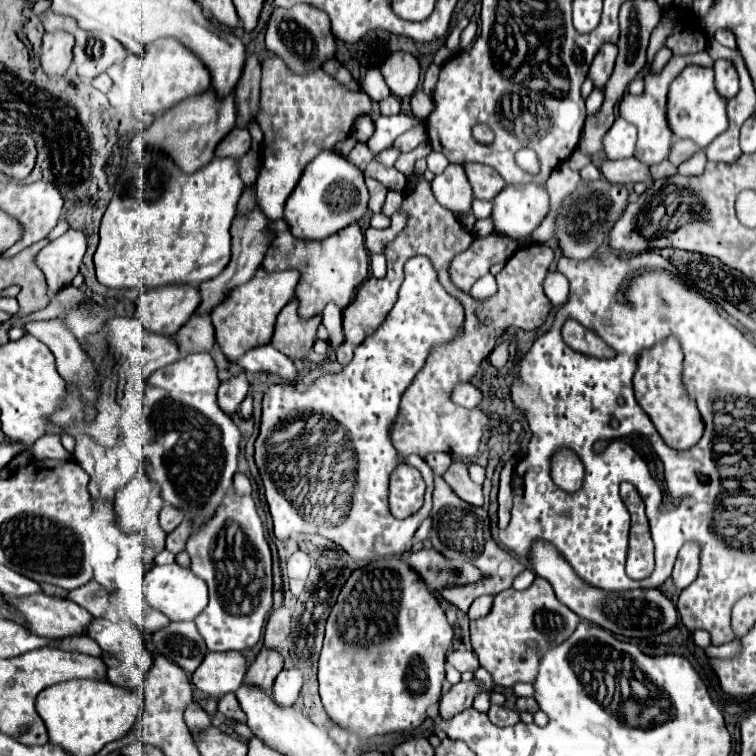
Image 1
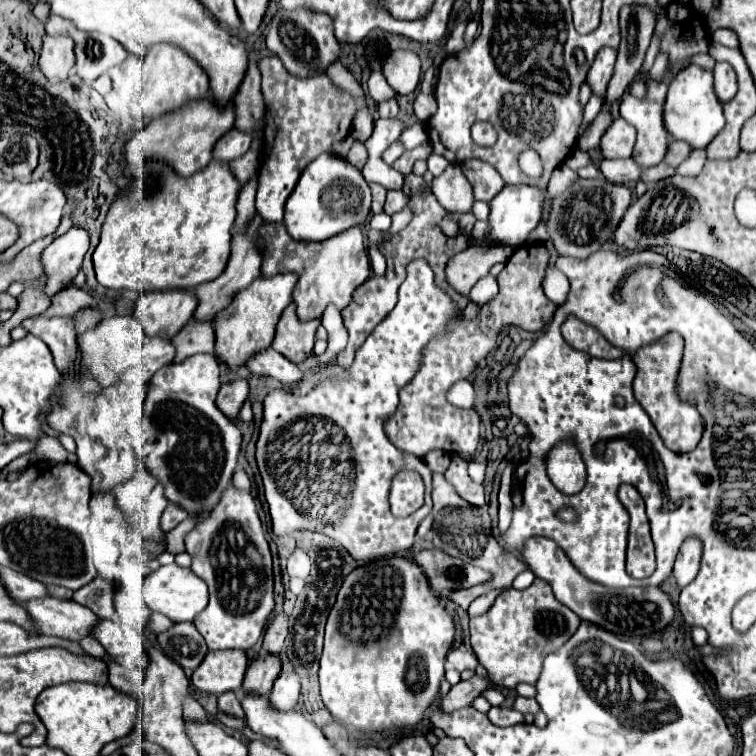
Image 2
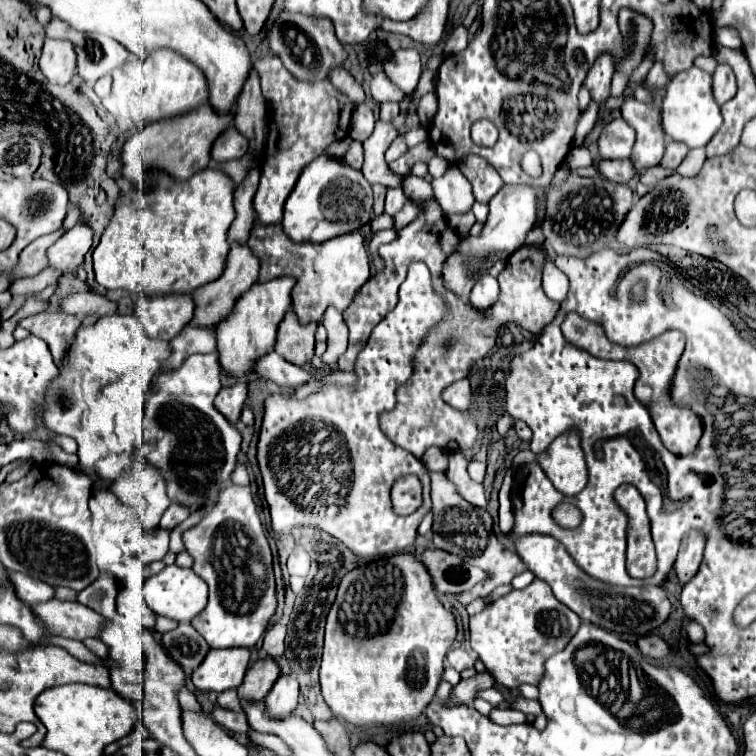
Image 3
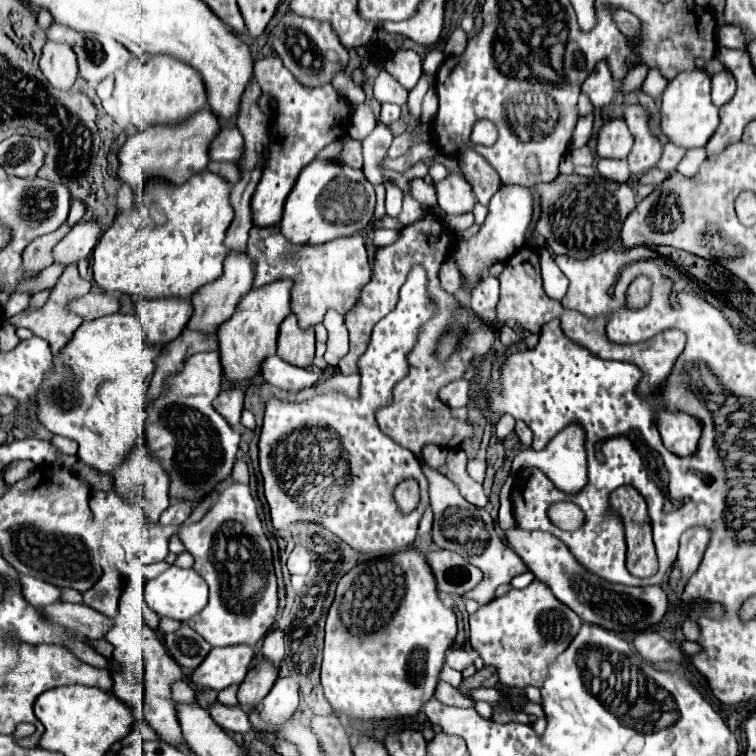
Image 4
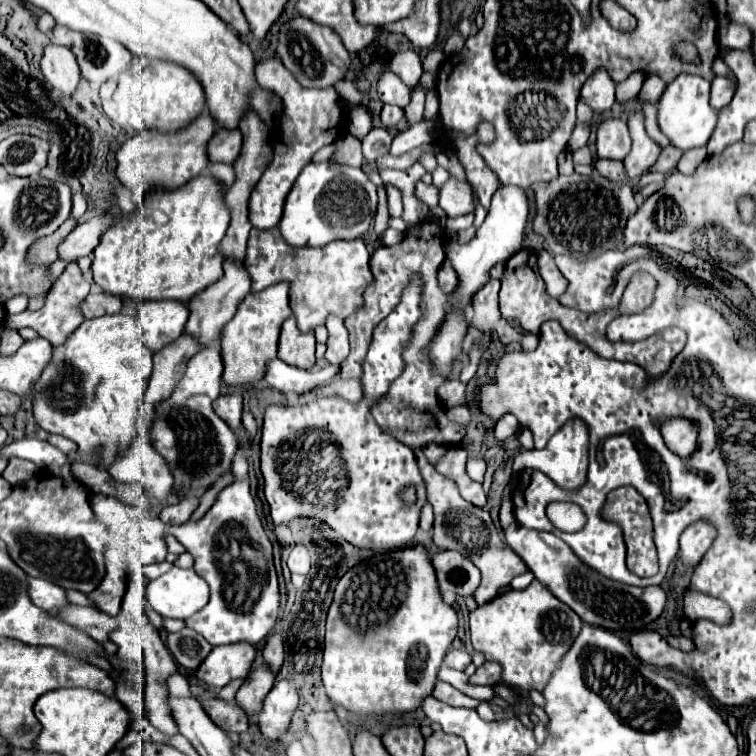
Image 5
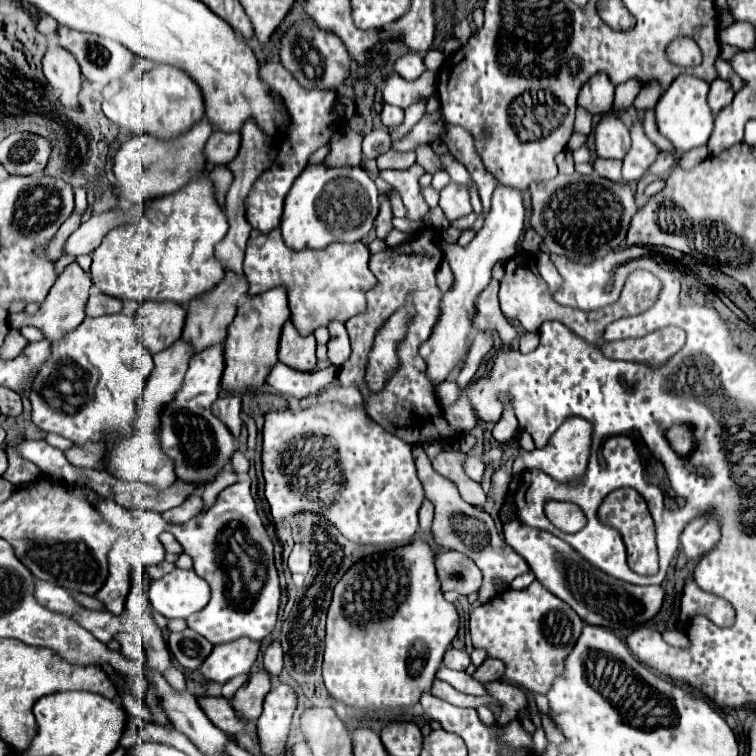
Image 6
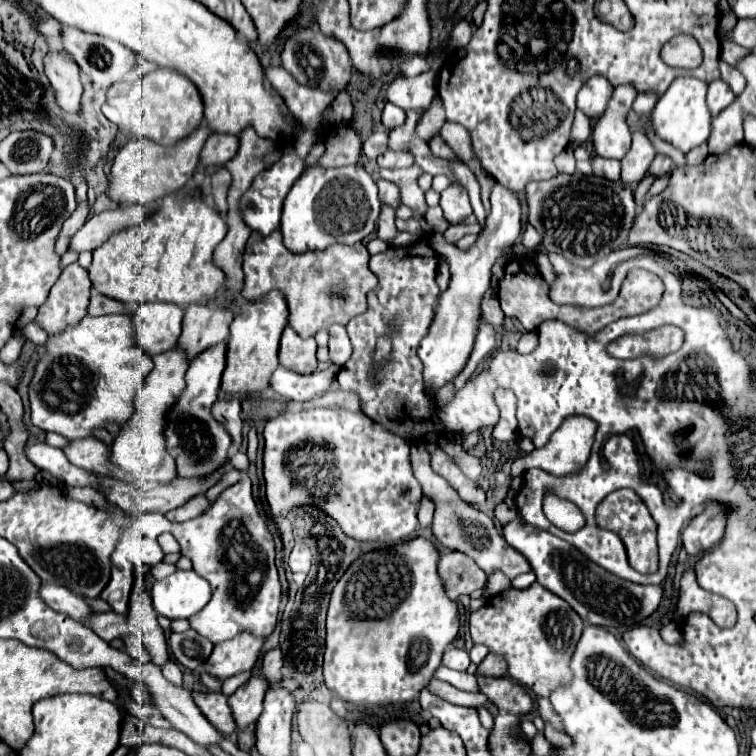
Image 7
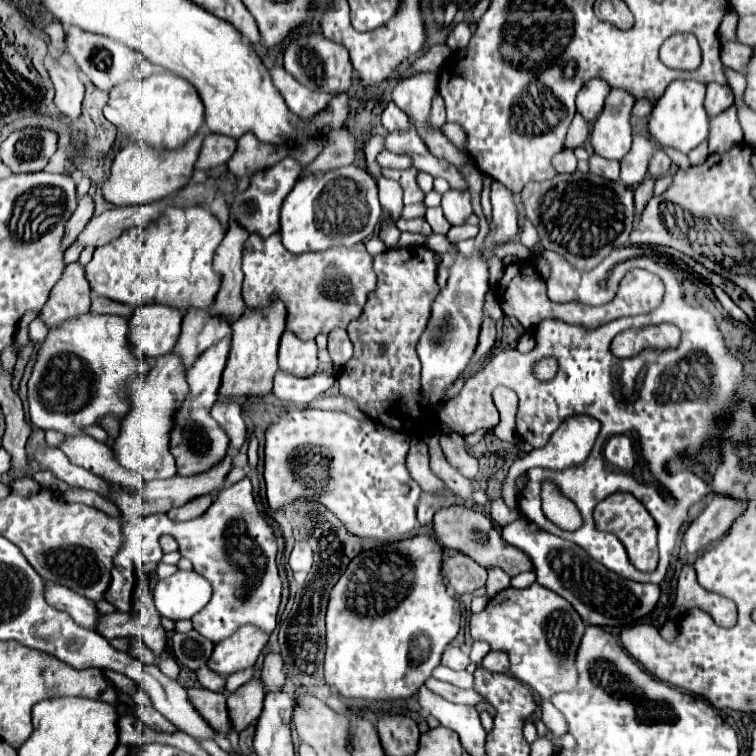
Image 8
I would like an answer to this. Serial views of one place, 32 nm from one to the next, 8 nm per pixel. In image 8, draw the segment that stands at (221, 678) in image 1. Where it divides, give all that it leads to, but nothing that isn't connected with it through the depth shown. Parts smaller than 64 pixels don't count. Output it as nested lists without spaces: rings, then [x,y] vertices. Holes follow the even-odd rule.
[[[254,624],[240,626],[232,636],[220,640],[208,660],[208,666],[220,674],[232,674],[256,664],[270,634]]]

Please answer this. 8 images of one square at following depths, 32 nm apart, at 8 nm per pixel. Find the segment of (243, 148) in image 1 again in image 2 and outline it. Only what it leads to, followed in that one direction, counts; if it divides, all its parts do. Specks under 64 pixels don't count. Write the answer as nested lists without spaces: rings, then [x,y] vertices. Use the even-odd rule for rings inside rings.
[[[236,128],[228,130],[214,146],[214,158],[216,160],[234,160],[248,152],[252,138],[246,132],[240,132]]]

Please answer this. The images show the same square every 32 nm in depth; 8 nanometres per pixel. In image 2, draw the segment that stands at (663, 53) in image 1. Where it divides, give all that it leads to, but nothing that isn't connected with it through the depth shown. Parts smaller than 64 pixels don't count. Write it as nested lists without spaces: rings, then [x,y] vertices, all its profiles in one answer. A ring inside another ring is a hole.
[[[660,54],[660,56],[656,58],[652,70],[648,72],[648,80],[656,80],[656,82],[660,82],[660,80],[664,80],[664,74],[666,74],[666,56]]]

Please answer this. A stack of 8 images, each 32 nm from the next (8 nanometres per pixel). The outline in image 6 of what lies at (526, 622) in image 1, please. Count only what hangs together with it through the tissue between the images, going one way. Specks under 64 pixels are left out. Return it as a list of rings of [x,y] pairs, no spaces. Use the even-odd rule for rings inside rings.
[[[534,580],[524,590],[504,590],[470,614],[470,634],[476,648],[484,648],[488,656],[500,658],[506,664],[506,680],[536,692],[546,694],[552,682],[564,672],[564,662],[572,652],[584,622],[558,596]]]

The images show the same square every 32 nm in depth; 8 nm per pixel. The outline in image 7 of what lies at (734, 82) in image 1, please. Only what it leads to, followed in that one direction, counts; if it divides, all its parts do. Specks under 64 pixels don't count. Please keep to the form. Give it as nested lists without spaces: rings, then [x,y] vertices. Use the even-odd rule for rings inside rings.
[[[716,80],[716,82],[710,82],[708,84],[708,96],[706,96],[706,104],[708,104],[708,110],[712,116],[720,114],[726,106],[730,106],[734,102],[734,94],[730,92],[730,86],[722,80]]]

